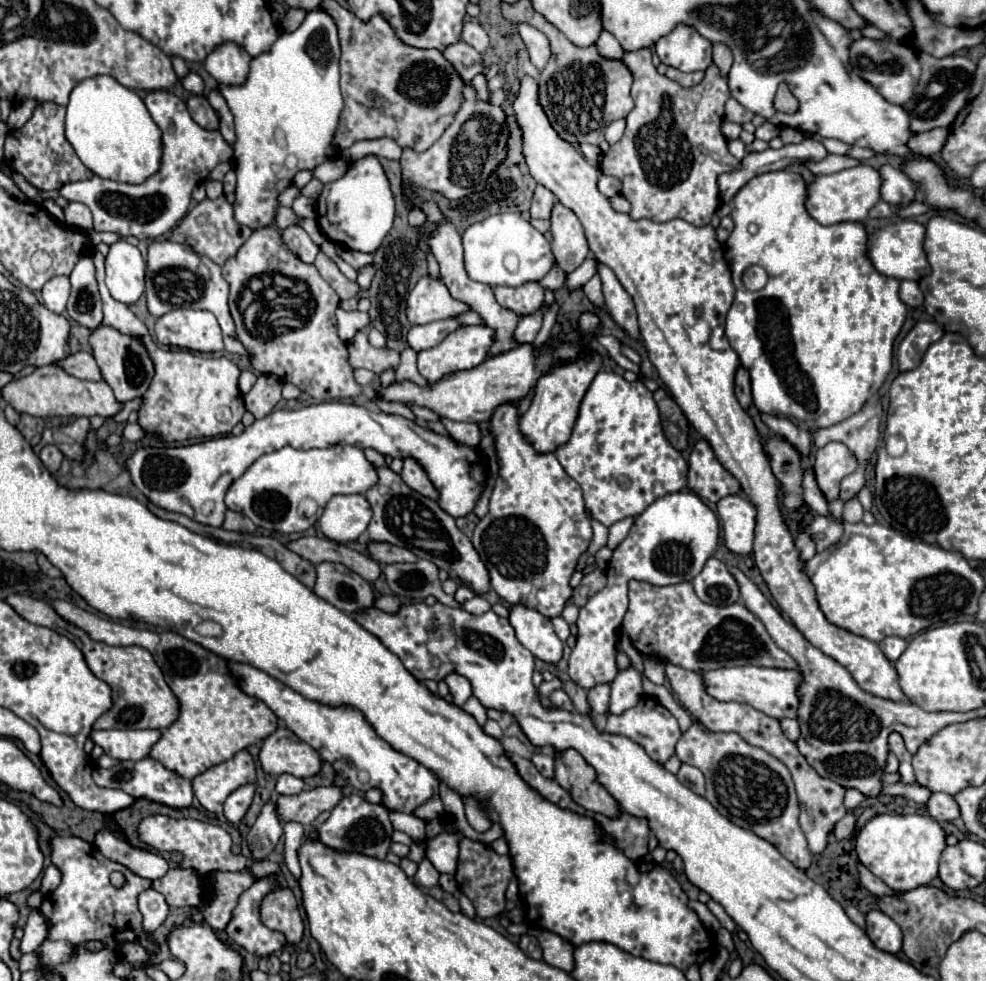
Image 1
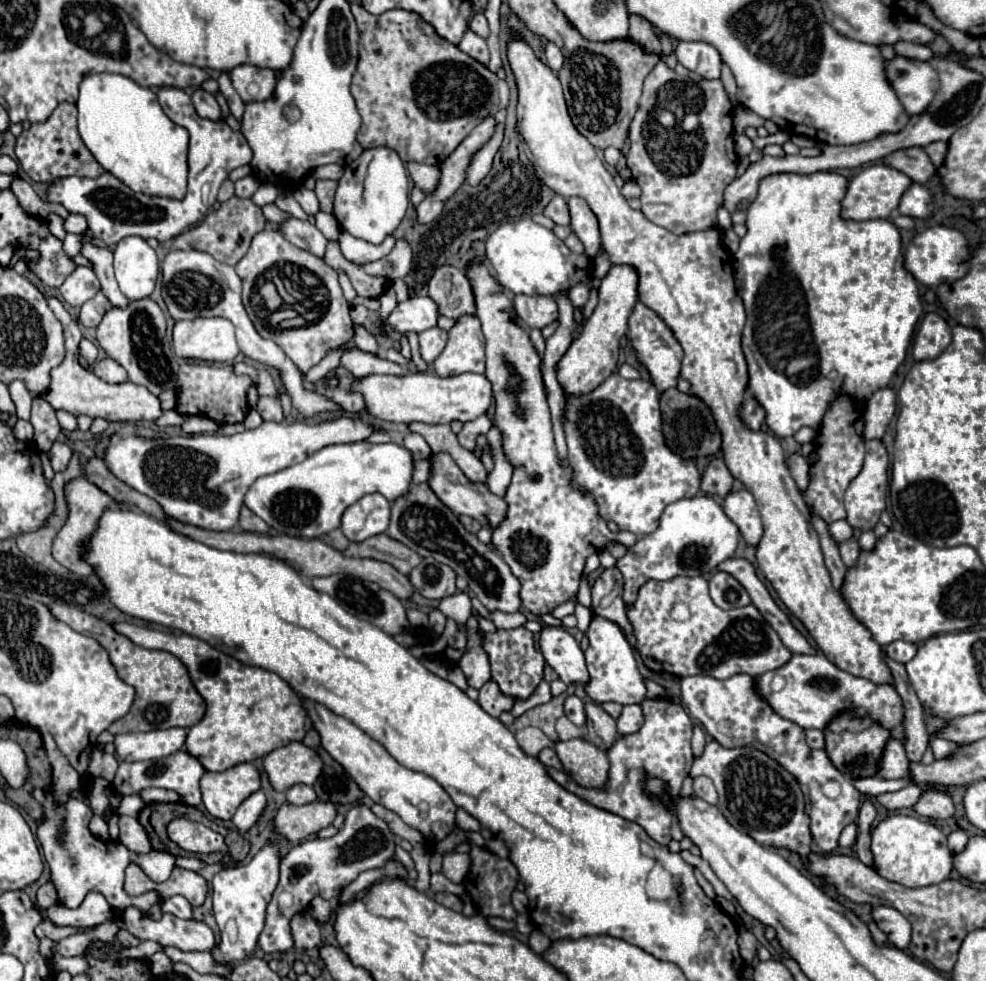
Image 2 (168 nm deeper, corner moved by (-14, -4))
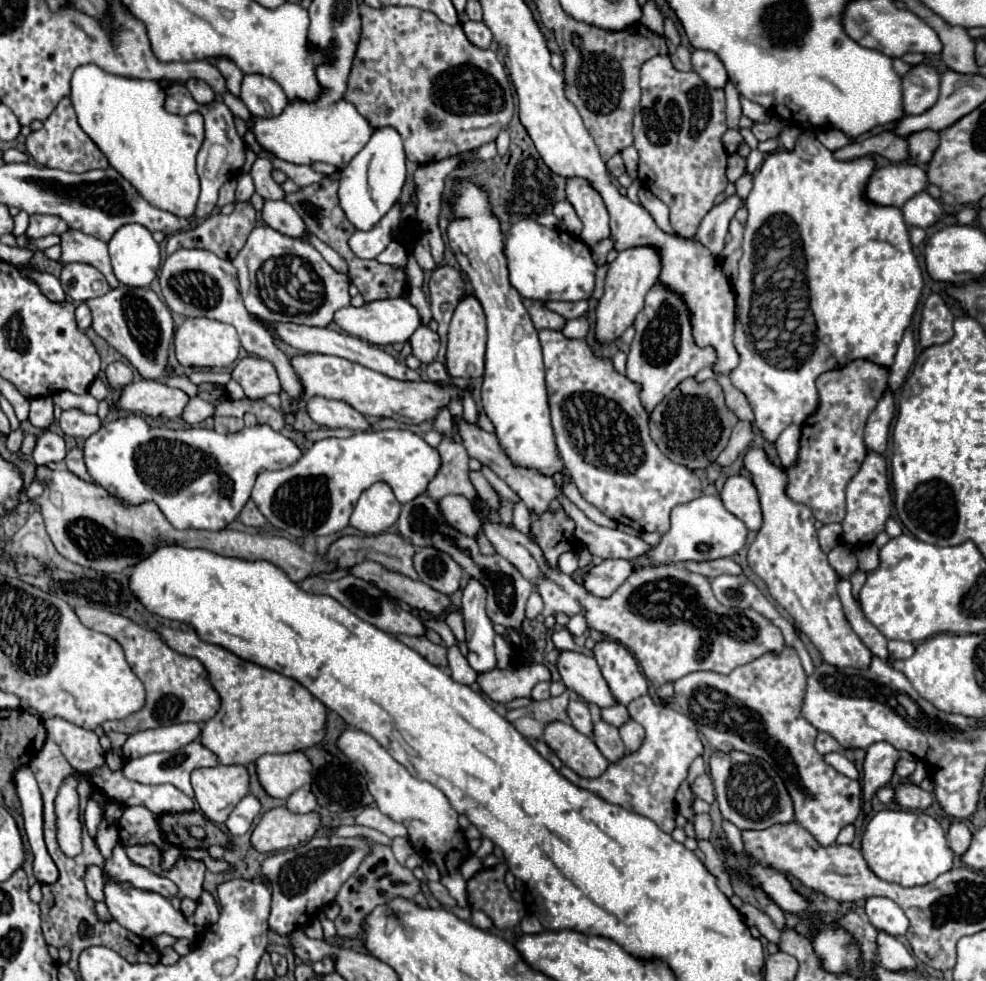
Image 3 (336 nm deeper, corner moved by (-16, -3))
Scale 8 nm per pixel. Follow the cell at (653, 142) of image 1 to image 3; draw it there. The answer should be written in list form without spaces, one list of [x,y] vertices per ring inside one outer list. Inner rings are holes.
[[[650,58],[644,66],[642,66],[642,74],[640,74],[640,88],[642,88],[642,100],[636,108],[636,114],[634,114],[634,128],[632,128],[632,134],[634,134],[634,148],[638,150],[640,158],[638,158],[638,178],[646,178],[644,180],[644,186],[656,196],[660,198],[668,208],[670,208],[670,224],[674,228],[674,232],[682,238],[692,238],[702,222],[702,218],[712,210],[714,206],[714,198],[718,194],[722,194],[726,190],[726,184],[728,184],[728,178],[726,178],[726,160],[728,160],[728,154],[726,154],[726,148],[722,144],[722,136],[724,132],[728,130],[726,126],[726,116],[724,116],[724,108],[726,108],[726,102],[724,102],[724,90],[716,90],[716,88],[710,88],[696,72],[678,72],[670,58]]]

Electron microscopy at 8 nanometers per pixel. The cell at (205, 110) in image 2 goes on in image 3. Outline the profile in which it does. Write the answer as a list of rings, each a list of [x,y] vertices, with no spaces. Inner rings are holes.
[[[188,80],[186,82],[186,88],[188,88],[188,92],[192,94],[192,98],[196,100],[196,102],[200,102],[200,104],[208,104],[208,102],[214,102],[216,100],[216,94],[214,94],[214,90],[206,84],[206,82],[200,82],[200,80]]]

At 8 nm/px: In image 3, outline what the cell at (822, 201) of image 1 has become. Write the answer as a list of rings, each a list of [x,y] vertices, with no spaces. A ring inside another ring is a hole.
[[[910,162],[888,164],[884,168],[876,168],[870,176],[864,196],[874,204],[900,208],[914,194],[922,192],[926,184],[926,172],[920,166]]]

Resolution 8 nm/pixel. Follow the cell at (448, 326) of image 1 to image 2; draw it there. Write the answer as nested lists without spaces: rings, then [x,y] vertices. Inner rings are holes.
[[[432,327],[432,329],[426,329],[426,331],[418,333],[418,339],[420,339],[422,359],[426,363],[434,363],[434,359],[442,353],[442,349],[446,345],[446,331],[442,331],[438,327]]]

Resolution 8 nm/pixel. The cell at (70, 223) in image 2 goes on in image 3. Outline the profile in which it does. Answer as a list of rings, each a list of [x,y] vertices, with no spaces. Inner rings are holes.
[[[34,214],[30,216],[30,226],[26,230],[28,238],[42,238],[48,234],[64,234],[64,230],[70,230],[70,226],[60,216],[50,214]]]

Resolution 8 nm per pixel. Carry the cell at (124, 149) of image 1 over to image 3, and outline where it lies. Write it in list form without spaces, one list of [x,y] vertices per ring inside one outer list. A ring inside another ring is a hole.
[[[94,64],[80,66],[72,76],[72,104],[80,128],[152,206],[176,216],[192,216],[200,194],[196,152],[204,140],[200,114],[176,116],[164,110],[164,90],[152,80],[108,74]]]

